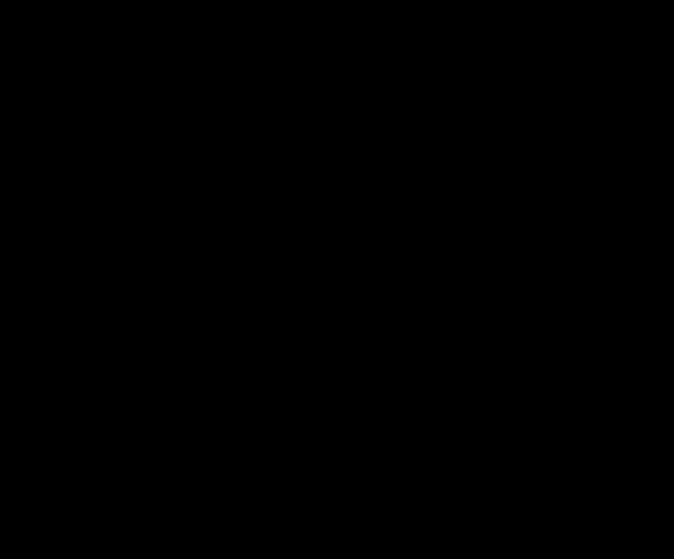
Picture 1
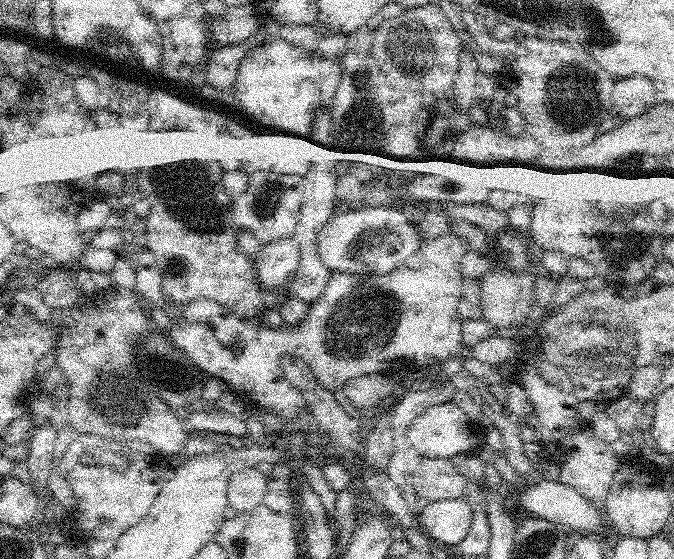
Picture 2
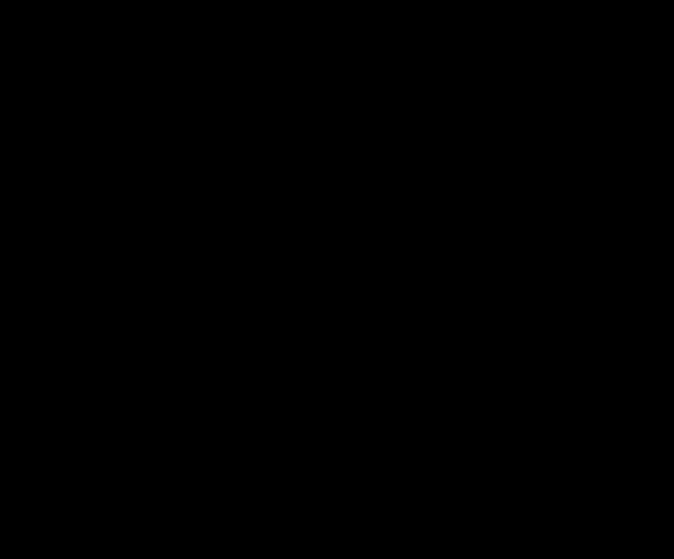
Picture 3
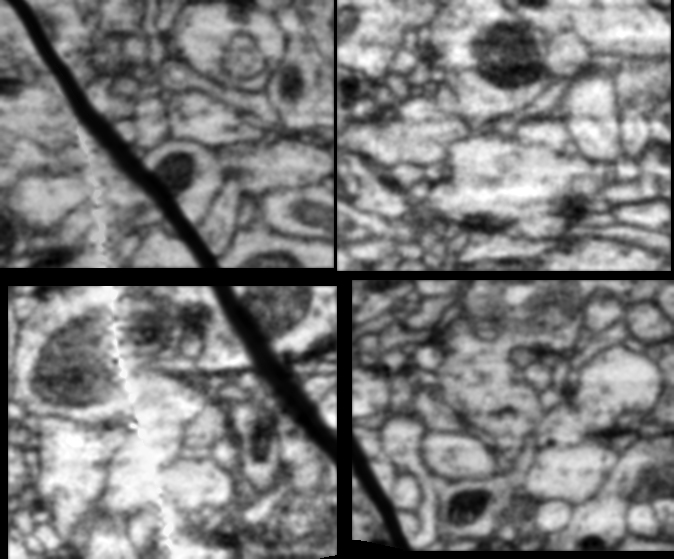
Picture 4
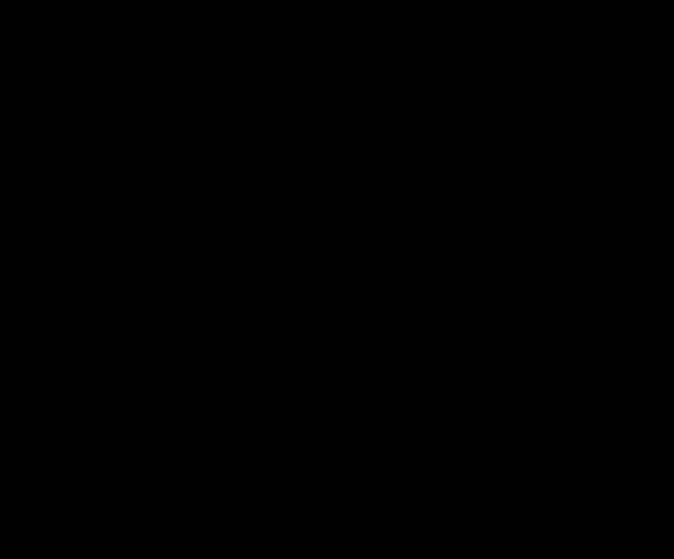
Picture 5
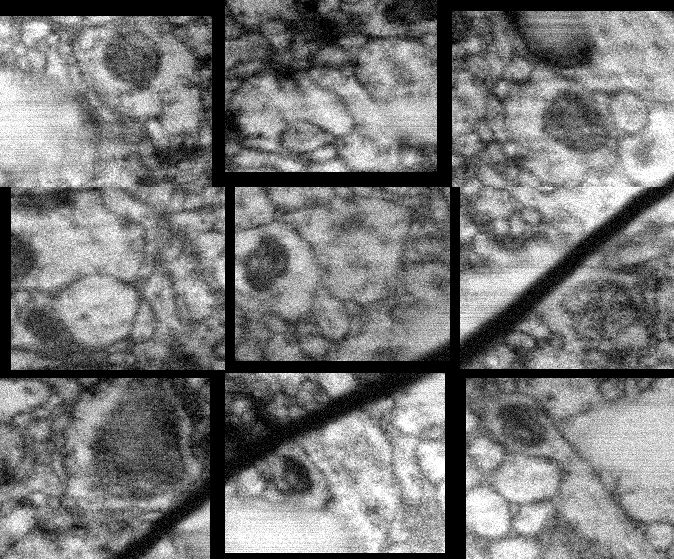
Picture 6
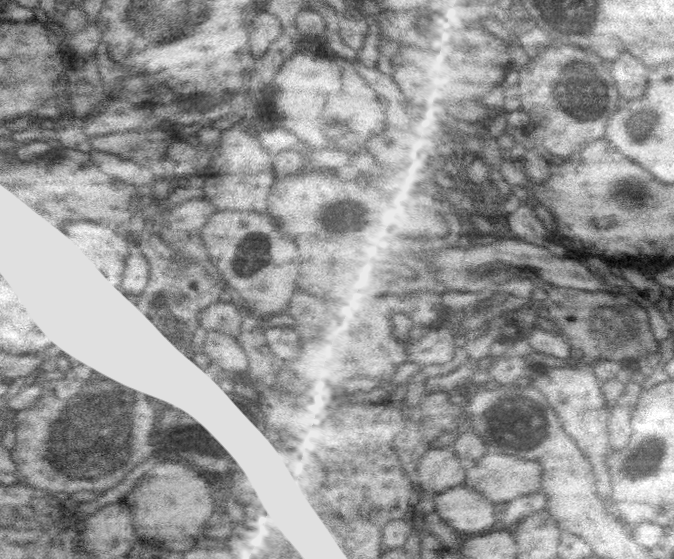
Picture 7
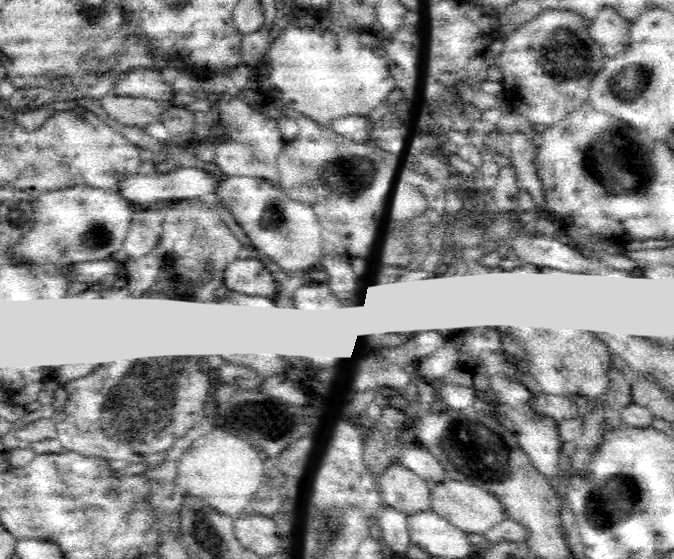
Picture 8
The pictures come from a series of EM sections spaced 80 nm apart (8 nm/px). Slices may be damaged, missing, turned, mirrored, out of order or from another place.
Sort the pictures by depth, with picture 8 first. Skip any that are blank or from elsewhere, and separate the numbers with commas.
8, 7, 6, 4, 2

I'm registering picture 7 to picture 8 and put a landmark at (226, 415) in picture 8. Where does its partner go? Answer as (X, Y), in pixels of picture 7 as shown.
(178, 441)

